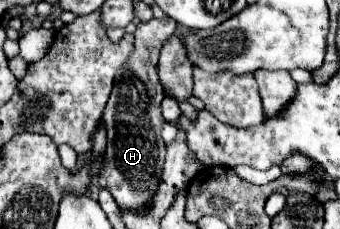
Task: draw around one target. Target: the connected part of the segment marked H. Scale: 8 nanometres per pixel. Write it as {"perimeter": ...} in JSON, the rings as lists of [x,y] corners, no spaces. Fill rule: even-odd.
{"perimeter":[[[152,19],[138,25],[134,31],[136,51],[128,59],[124,71],[120,71],[120,75],[114,79],[114,89],[104,111],[108,147],[106,165],[102,163],[100,167],[100,187],[112,193],[122,211],[148,211],[152,197],[158,193],[166,157],[166,143],[160,135],[166,119],[160,113],[164,89],[158,79],[158,57],[162,43],[174,31],[176,23],[172,19]]]}

